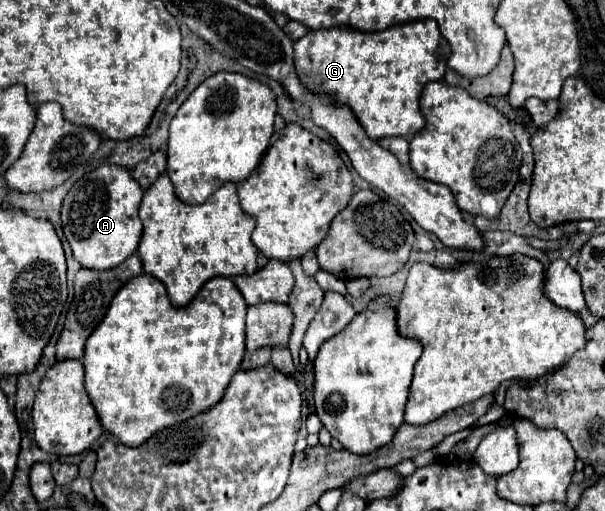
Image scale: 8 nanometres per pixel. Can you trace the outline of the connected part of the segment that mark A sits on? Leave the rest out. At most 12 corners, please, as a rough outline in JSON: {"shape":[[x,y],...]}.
{"shape":[[98,166],[70,188],[62,228],[84,268],[136,252],[140,184]]}

